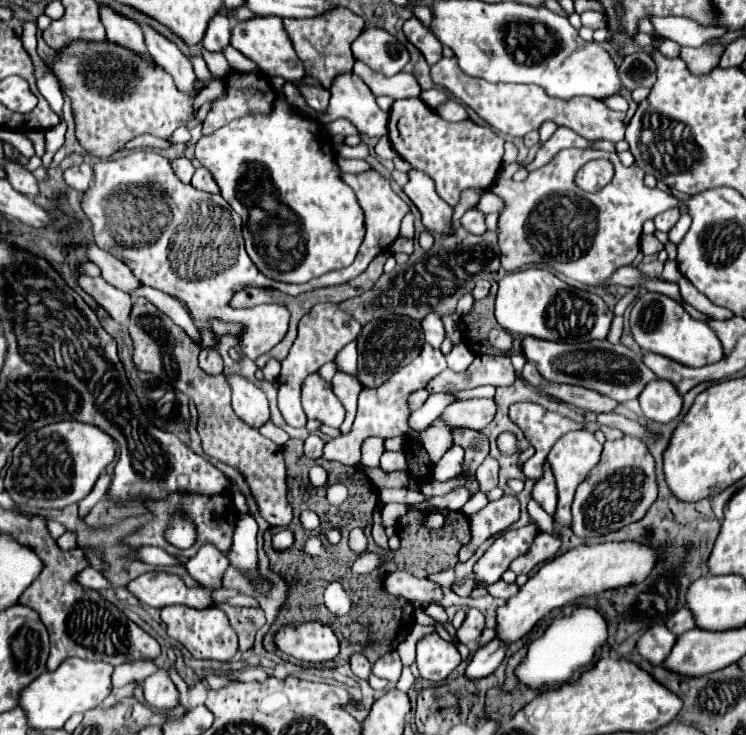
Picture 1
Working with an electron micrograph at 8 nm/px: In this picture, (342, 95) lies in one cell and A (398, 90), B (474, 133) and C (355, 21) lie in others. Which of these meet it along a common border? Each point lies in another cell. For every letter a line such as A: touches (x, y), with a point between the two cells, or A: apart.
A: touches (364, 82)
B: touches (386, 124)
C: touches (338, 75)

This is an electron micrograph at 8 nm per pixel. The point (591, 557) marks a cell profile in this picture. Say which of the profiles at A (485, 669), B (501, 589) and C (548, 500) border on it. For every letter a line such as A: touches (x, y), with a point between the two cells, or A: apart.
A: touches (501, 641)
B: touches (514, 595)
C: apart

